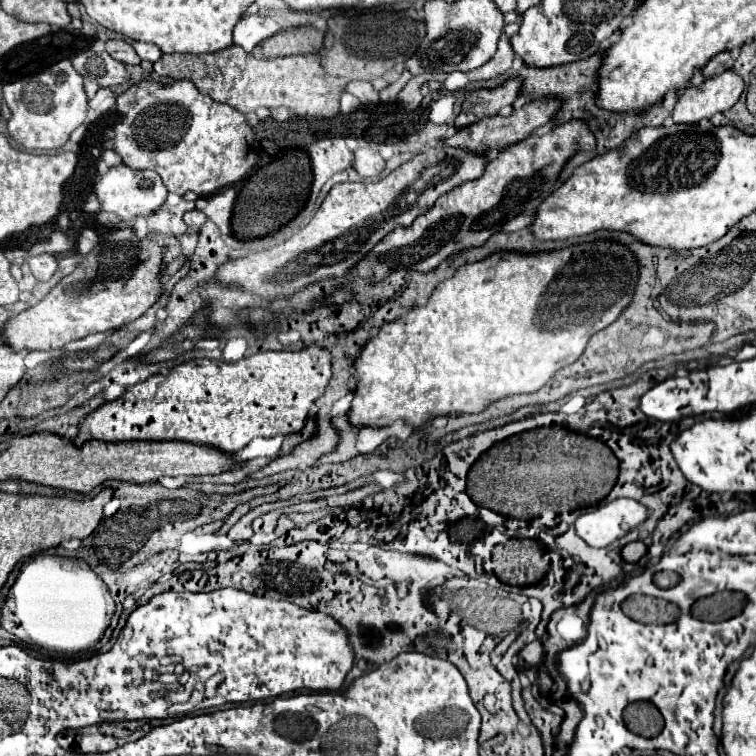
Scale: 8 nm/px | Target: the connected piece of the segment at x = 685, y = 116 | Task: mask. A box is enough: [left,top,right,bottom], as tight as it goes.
[672,69,744,123]

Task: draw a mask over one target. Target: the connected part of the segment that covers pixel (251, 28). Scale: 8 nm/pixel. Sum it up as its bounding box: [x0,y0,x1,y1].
[234,15,280,51]

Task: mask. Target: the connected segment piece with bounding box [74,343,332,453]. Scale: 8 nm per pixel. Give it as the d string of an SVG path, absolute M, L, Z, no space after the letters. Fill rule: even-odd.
M312 343L300 351L258 351L234 363L212 359L188 361L168 373L158 373L128 387L122 397L88 413L74 443L82 445L88 439L192 441L236 453L254 437L298 433L314 401L328 385L332 375L330 359L328 349Z

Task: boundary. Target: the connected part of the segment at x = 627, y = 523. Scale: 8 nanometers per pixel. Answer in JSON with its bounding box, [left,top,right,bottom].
[574,499,648,547]

